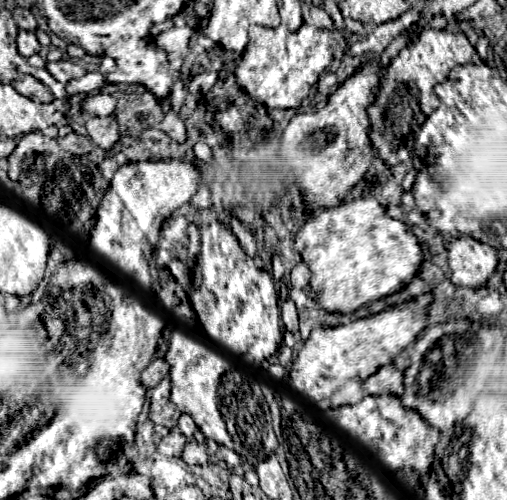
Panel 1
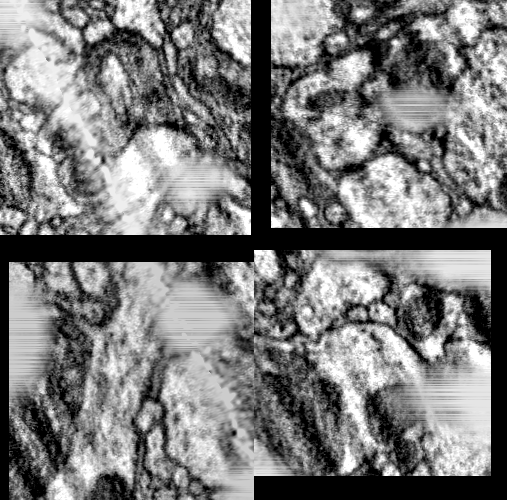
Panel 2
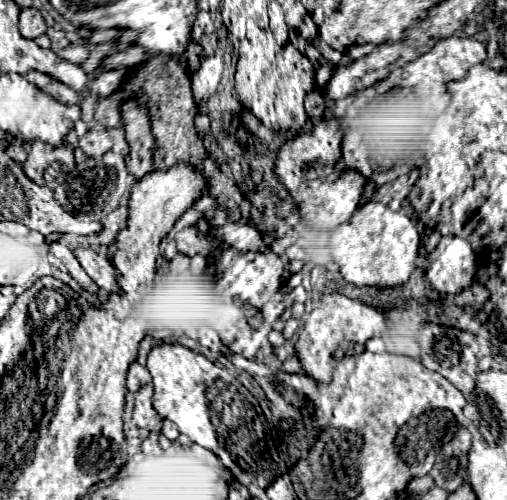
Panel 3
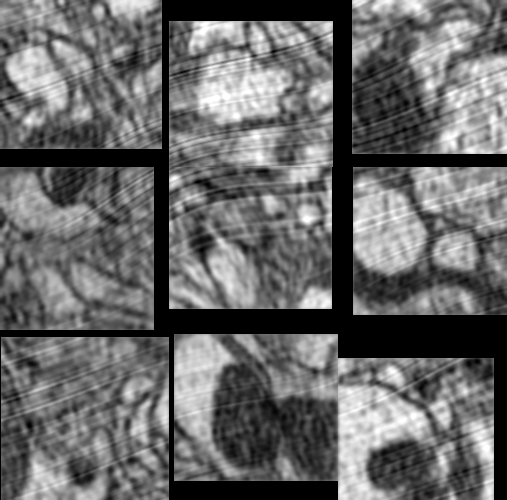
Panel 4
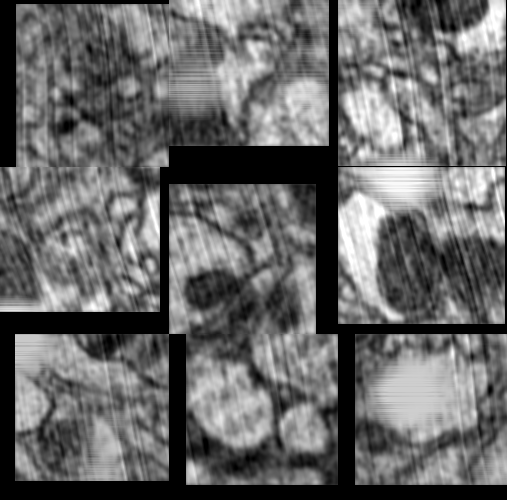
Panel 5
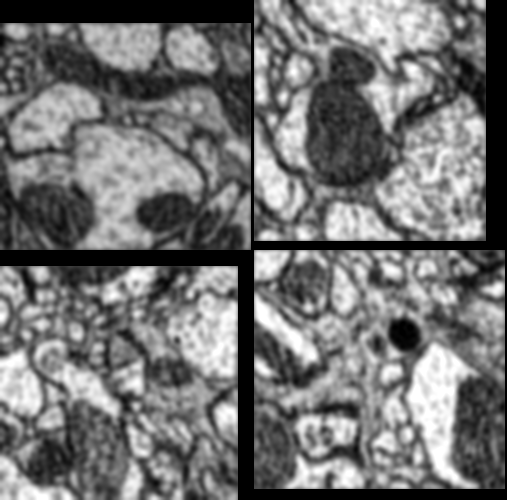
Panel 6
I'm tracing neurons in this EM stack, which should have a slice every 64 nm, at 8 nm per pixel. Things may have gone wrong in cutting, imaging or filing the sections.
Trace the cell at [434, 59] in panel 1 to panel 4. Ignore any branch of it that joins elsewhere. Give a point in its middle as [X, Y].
[378, 115]

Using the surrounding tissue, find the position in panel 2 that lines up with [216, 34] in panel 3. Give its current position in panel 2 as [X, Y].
[178, 7]

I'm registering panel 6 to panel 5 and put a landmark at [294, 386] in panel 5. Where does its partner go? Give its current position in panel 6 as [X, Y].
[422, 228]

